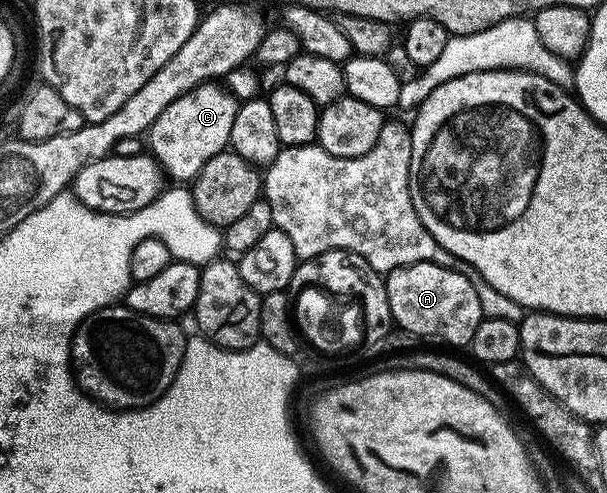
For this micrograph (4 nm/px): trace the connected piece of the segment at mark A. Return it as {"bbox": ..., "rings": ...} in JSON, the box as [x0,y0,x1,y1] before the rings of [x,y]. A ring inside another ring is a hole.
{"bbox":[384,263,484,349],"rings":[[[413,263],[385,272],[384,278],[390,319],[401,330],[419,337],[435,335],[451,343],[446,345],[454,349],[469,348],[476,334],[476,325],[480,325],[484,316],[480,309],[480,297],[476,297],[476,289],[472,289],[472,281],[468,281],[464,273],[435,263]]]}

